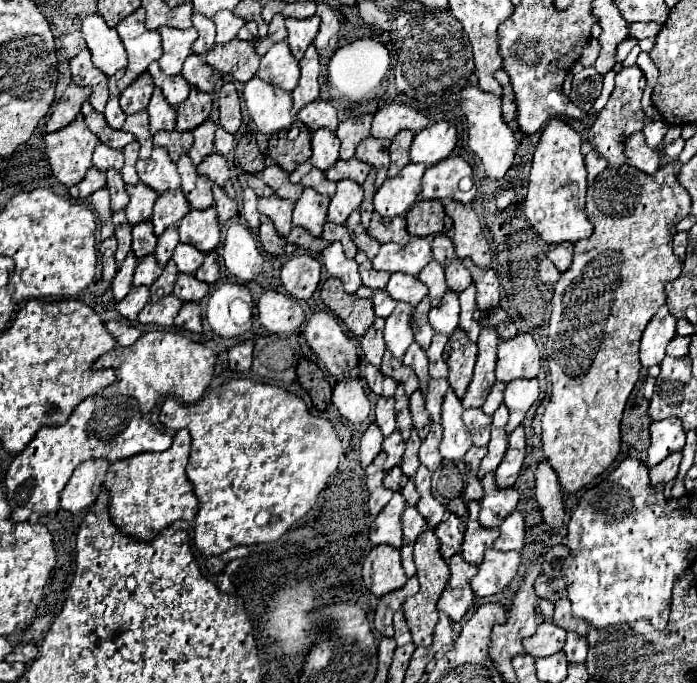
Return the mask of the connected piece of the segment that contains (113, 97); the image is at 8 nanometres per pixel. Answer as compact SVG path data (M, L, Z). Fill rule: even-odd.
M117 71L113 77L109 77L109 101L107 101L107 107L105 107L105 119L107 123L113 127L113 129L121 129L123 121L125 121L125 113L119 105L119 89L117 89L117 81L121 79L123 71Z

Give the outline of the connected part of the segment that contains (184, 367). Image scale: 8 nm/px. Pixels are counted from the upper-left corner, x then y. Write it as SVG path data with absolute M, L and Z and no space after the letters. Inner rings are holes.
M149 331L143 333L131 347L115 347L101 355L93 363L93 369L113 367L117 379L105 389L107 395L135 397L141 413L149 413L157 405L157 399L165 395L173 395L185 403L199 401L213 377L213 363L215 357L203 343L195 343L175 331Z

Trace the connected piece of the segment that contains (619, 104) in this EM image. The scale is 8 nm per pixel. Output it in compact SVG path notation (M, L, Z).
M637 65L631 67L623 67L617 77L615 77L615 89L607 101L607 105L603 107L601 113L597 113L595 123L589 127L589 145L591 149L603 157L611 169L617 169L621 165L627 163L627 155L625 155L625 139L631 137L635 131L643 129L643 121L645 121L645 113L641 109L641 95L645 89L645 75Z

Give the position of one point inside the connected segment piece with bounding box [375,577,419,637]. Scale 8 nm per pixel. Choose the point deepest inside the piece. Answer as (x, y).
(388, 604)

